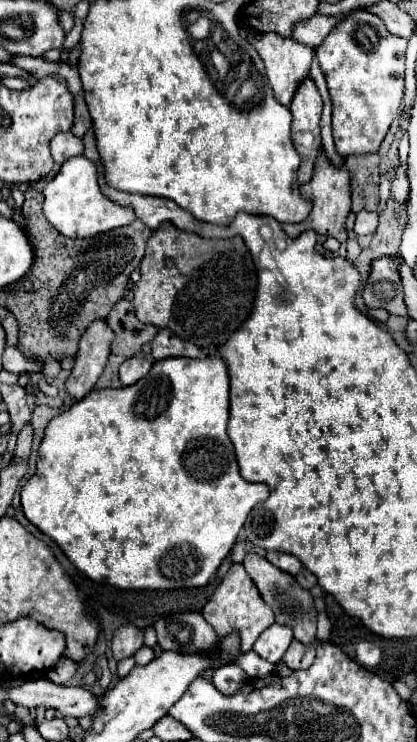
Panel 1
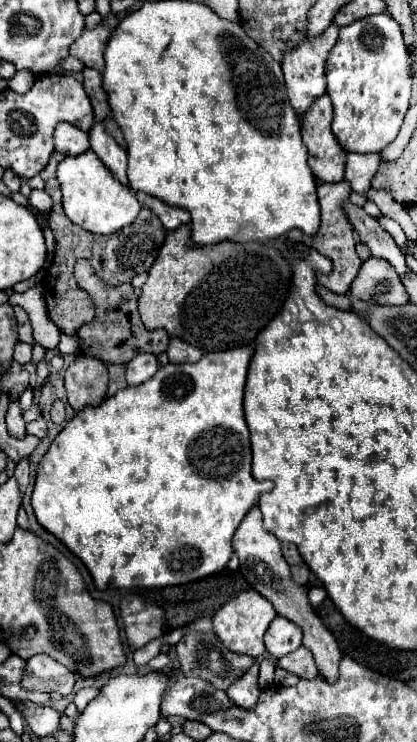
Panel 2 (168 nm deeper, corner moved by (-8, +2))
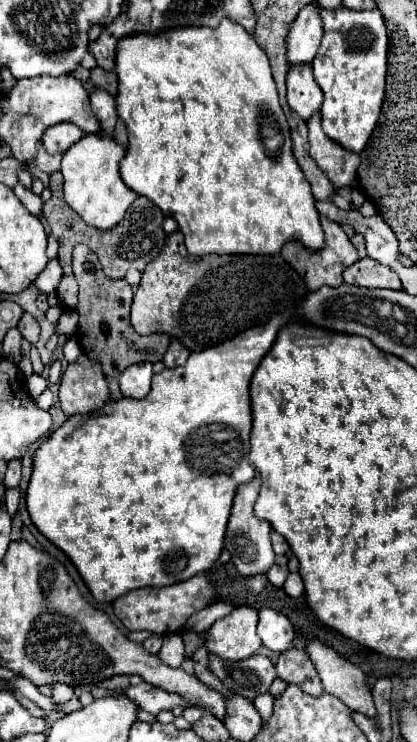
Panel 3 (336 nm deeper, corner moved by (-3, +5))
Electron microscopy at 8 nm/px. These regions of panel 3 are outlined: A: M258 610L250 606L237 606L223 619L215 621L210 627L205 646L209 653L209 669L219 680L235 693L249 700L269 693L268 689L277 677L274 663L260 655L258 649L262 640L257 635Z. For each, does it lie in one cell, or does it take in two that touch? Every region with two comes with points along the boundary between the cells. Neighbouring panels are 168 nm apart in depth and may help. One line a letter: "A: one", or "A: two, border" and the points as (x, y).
A: two, border (209, 654), (213, 653), (227, 661), (241, 660), (256, 654)

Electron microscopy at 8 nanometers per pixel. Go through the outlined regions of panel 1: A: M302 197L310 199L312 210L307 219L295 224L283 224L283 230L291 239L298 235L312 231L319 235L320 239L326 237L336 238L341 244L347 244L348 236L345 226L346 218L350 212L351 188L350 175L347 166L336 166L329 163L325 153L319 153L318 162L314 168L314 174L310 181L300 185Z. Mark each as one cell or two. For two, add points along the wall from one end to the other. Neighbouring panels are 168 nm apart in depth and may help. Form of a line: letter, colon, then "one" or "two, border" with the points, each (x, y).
A: one

